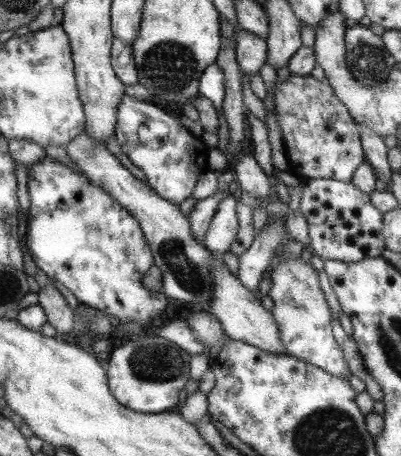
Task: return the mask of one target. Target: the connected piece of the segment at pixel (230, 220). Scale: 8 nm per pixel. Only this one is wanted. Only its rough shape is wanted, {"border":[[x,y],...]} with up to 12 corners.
{"border":[[237,195],[217,203],[203,245],[215,254],[229,250],[240,230]]}

